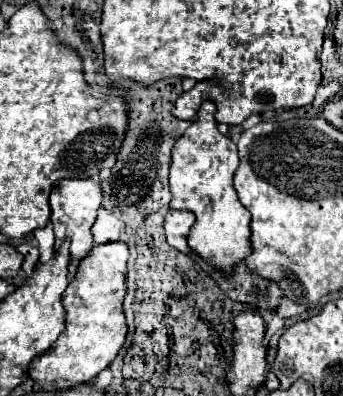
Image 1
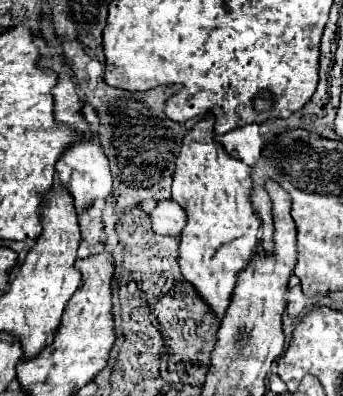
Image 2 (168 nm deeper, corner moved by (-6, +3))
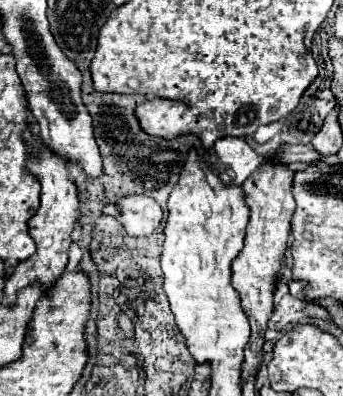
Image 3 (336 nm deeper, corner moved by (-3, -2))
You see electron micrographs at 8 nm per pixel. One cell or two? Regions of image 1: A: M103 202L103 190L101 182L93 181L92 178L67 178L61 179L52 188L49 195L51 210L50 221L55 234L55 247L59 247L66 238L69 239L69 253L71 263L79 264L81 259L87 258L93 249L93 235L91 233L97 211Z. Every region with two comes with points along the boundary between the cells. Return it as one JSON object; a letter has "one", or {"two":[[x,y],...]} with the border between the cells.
{"A":"one"}

